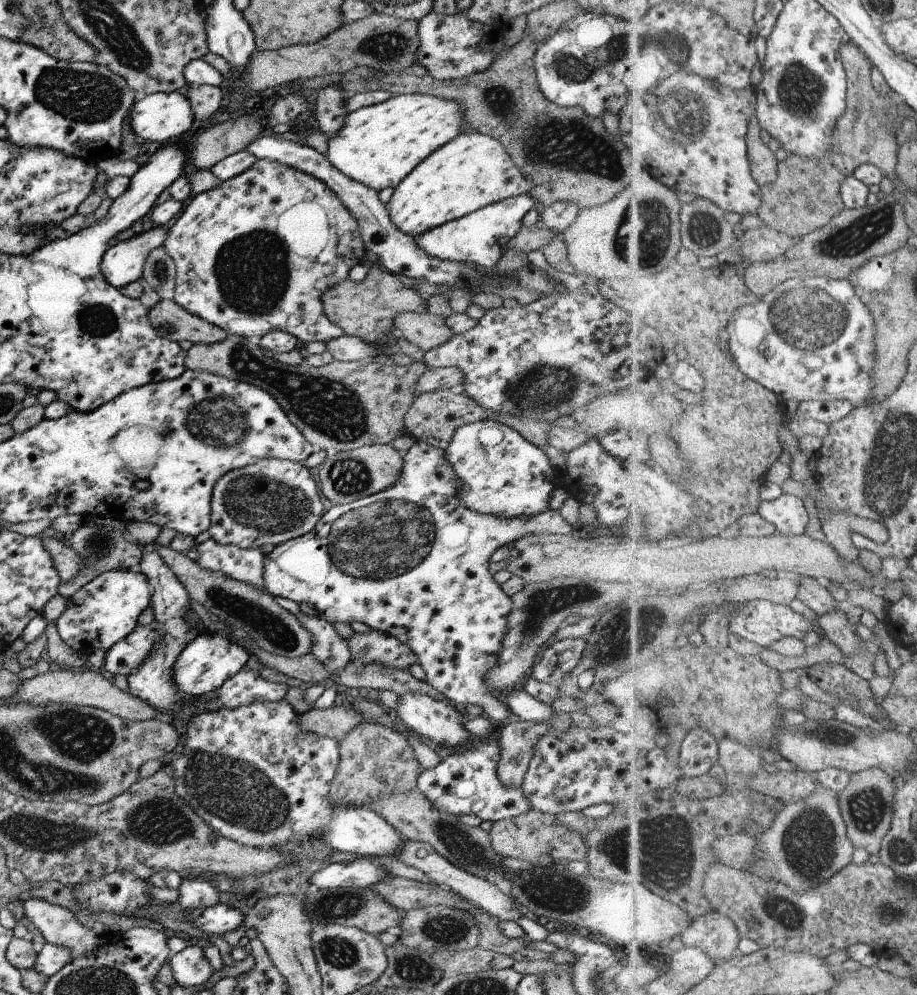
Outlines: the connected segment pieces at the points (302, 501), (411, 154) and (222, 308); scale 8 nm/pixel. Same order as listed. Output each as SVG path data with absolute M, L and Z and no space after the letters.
M263 459L240 469L230 470L214 482L210 498L210 527L207 531L215 542L242 549L257 549L265 544L277 546L307 534L325 511L315 483L309 470L301 463L283 459Z
M428 94L395 95L382 103L361 107L346 114L343 126L335 136L328 138L327 160L341 174L351 180L360 182L376 191L386 186L394 188L401 179L417 166L434 150L461 134L459 130L465 123L460 104L457 101L444 99Z
M256 159L247 170L223 181L219 187L193 196L189 204L182 208L177 218L167 226L166 237L162 246L173 260L174 269L176 270L171 299L182 309L185 309L187 313L201 317L209 324L222 328L230 335L260 338L269 331L285 331L304 343L327 342L345 335L338 326L331 324L323 314L320 294L326 288L347 279L347 272L355 264L369 261L355 219L324 182L296 168L267 159Z

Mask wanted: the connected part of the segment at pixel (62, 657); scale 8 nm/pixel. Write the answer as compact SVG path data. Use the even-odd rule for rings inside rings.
M46 623L44 632L47 638L43 656L47 661L58 664L62 669L71 669L85 664L86 656L69 648L57 634L55 623Z

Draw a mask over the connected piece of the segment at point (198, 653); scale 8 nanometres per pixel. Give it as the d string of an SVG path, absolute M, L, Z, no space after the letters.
M204 632L197 635L179 653L176 664L172 666L172 679L185 696L199 697L217 690L231 675L238 673L249 656L243 647L237 643L228 641L220 634Z

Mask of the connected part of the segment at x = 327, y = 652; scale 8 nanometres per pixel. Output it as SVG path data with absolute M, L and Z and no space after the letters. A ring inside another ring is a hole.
M273 597L273 600L288 610L300 622L301 626L312 636L312 645L308 653L313 655L331 675L340 673L350 661L350 652L345 639L342 639L333 629L332 624L325 618L315 615L303 614L299 611L298 604L281 597Z

